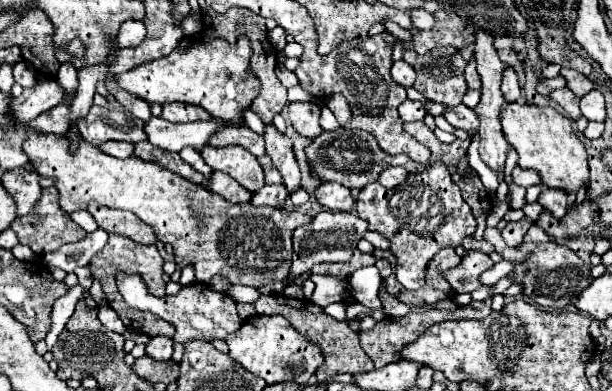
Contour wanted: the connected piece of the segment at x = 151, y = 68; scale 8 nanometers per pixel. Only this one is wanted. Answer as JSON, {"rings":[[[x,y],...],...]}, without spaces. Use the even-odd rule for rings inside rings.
{"rings":[[[190,35],[184,37],[182,43],[178,43],[178,47],[172,51],[172,55],[166,55],[158,61],[150,61],[142,67],[136,67],[132,71],[126,71],[122,75],[118,75],[118,85],[122,89],[126,89],[132,95],[138,95],[140,99],[144,99],[146,103],[190,103],[196,107],[202,107],[204,111],[208,111],[214,119],[220,119],[224,125],[232,125],[232,127],[240,127],[244,123],[242,113],[252,105],[252,101],[256,99],[258,91],[260,91],[260,81],[256,79],[256,75],[250,71],[250,43],[246,43],[246,39],[236,41],[234,45],[230,43],[220,43],[214,39],[206,39],[202,35]]]}

